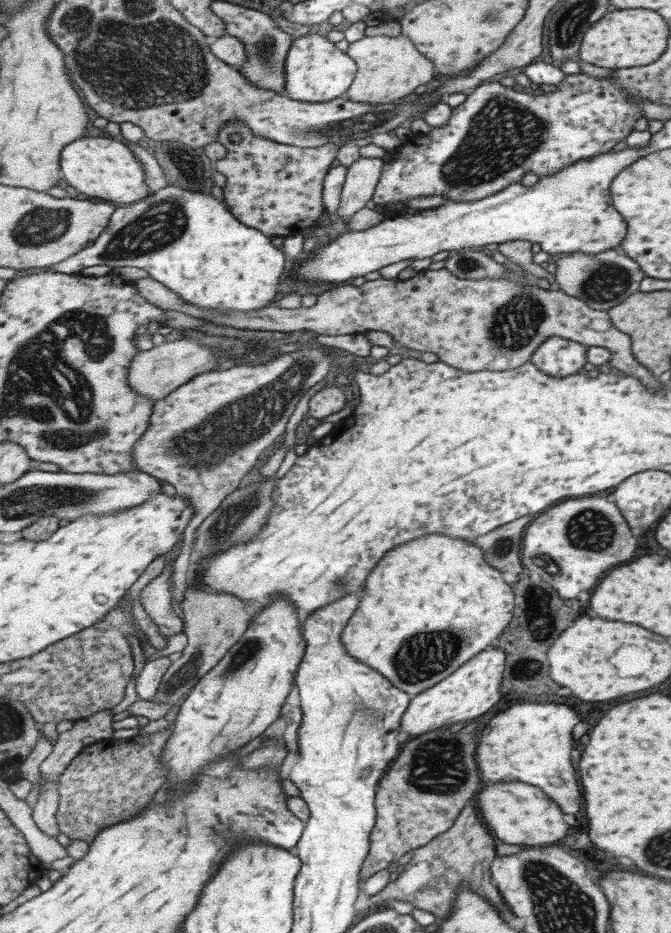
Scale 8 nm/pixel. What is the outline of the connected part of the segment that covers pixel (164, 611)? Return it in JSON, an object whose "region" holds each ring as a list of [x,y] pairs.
{"region":[[[173,565],[164,566],[160,575],[157,575],[141,590],[140,602],[149,617],[157,625],[165,640],[175,634],[184,632],[185,622],[173,610],[173,595],[171,596],[171,576]]]}

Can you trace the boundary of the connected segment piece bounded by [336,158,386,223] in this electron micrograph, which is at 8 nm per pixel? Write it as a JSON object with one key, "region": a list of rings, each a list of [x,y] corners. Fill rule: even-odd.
{"region":[[[361,158],[349,168],[341,204],[336,210],[336,214],[345,223],[374,201],[383,167],[386,167],[386,163],[382,158]]]}

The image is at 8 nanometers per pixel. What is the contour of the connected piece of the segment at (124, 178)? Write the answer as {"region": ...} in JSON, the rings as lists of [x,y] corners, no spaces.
{"region":[[[108,135],[97,138],[81,138],[63,148],[63,180],[77,192],[88,195],[92,200],[111,201],[116,205],[129,205],[147,199],[149,186],[145,182],[146,166],[131,152],[131,147],[120,138]]]}

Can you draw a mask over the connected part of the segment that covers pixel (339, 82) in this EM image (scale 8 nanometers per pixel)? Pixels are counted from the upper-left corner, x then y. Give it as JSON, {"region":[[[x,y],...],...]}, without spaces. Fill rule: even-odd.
{"region":[[[306,34],[297,37],[286,62],[286,95],[299,102],[329,102],[345,96],[358,74],[358,64],[335,47],[326,36]]]}

